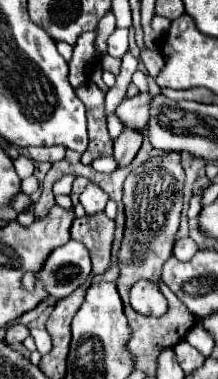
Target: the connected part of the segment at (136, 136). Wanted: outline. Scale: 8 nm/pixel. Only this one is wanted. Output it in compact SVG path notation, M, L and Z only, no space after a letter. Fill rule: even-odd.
M134 129L122 131L122 135L114 141L114 157L116 157L120 167L128 167L132 163L132 159L136 157L142 141L144 141L142 131L134 131Z

